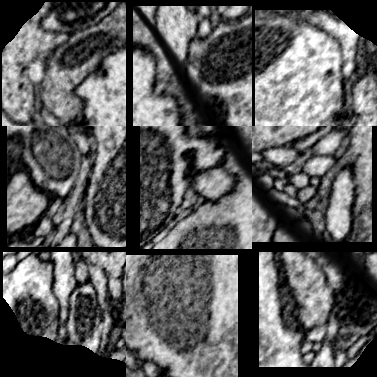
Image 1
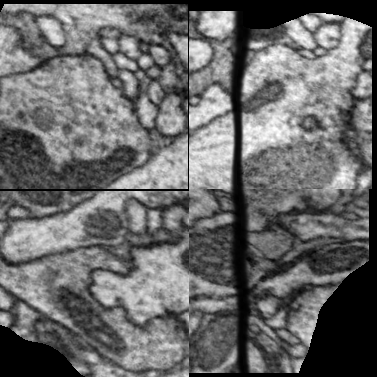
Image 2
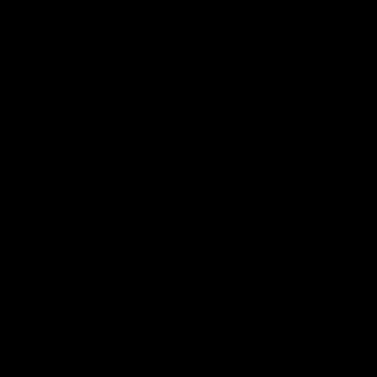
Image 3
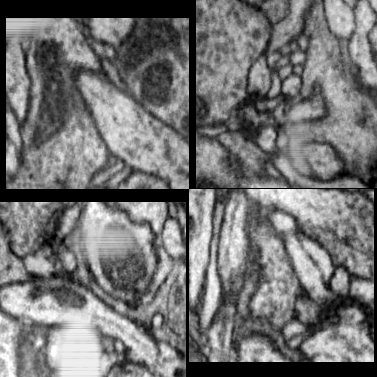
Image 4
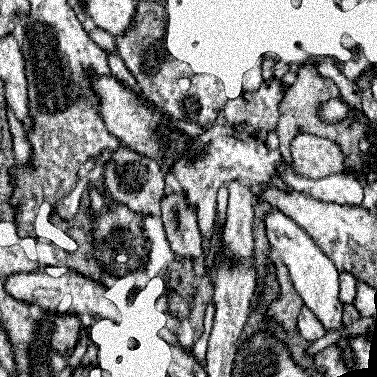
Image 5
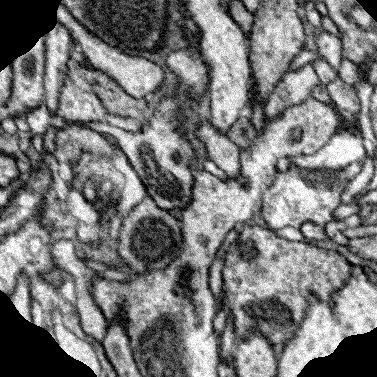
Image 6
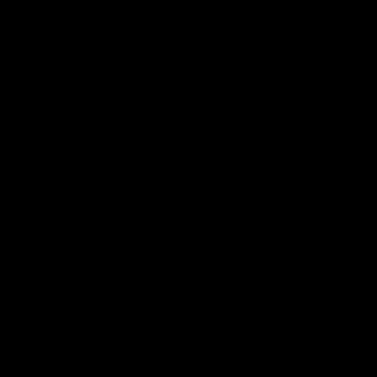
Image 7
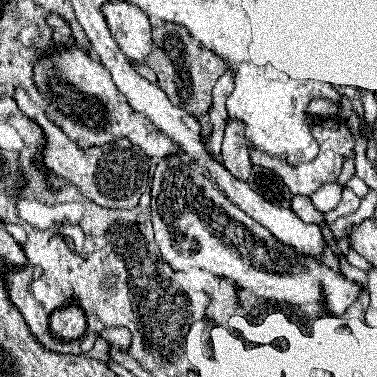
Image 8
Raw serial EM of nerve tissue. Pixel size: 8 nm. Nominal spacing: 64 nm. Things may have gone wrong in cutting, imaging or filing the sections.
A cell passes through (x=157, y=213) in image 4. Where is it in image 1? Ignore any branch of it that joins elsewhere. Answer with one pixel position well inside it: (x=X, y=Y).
(x=214, y=184)

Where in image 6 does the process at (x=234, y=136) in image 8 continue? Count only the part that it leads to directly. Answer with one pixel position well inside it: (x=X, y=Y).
(x=225, y=153)

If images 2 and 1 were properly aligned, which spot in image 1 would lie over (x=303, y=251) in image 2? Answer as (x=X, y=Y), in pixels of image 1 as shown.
(x=102, y=285)

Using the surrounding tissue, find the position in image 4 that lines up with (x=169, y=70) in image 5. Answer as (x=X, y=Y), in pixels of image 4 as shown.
(x=174, y=87)

